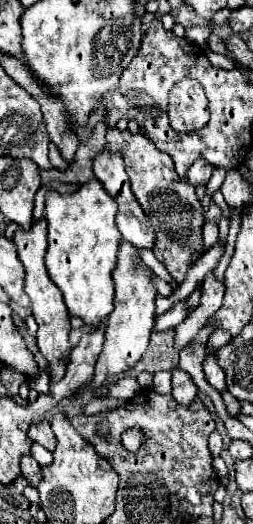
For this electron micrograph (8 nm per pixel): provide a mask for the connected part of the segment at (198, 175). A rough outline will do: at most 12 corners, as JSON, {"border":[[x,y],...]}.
{"border":[[202,159],[188,169],[188,181],[194,187],[206,185],[212,167]]}

